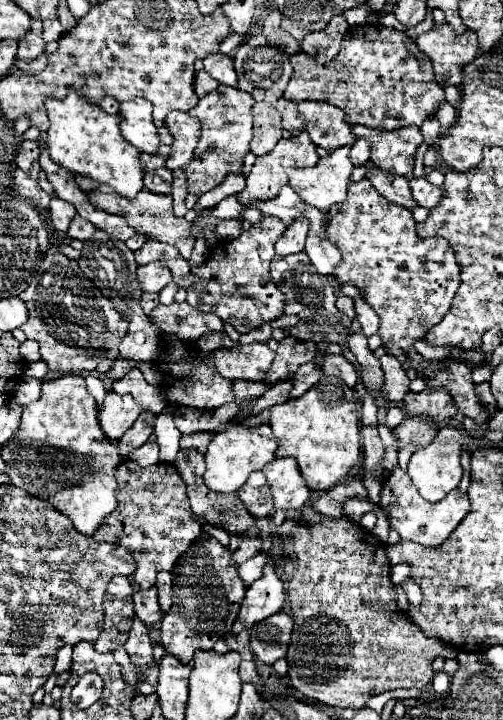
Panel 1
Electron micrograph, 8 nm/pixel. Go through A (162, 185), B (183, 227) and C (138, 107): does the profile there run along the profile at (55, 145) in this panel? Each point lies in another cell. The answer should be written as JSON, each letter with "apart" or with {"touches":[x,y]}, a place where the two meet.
{"A":{"touches":[143,179]},"B":{"touches":[119,193]},"C":{"touches":[124,137]}}

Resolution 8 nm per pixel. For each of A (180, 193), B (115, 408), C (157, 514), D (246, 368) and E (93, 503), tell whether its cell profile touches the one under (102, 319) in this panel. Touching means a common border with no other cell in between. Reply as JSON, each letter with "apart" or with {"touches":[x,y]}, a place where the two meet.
{"A":"apart","B":"apart","C":"apart","D":"apart","E":{"touches":[65,374]}}

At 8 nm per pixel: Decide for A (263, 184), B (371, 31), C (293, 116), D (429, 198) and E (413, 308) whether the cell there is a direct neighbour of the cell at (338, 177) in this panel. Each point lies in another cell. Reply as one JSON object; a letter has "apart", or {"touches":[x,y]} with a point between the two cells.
{"A":{"touches":[299,167]},"B":"apart","C":{"touches":[340,147]},"D":"apart","E":{"touches":[346,193]}}

